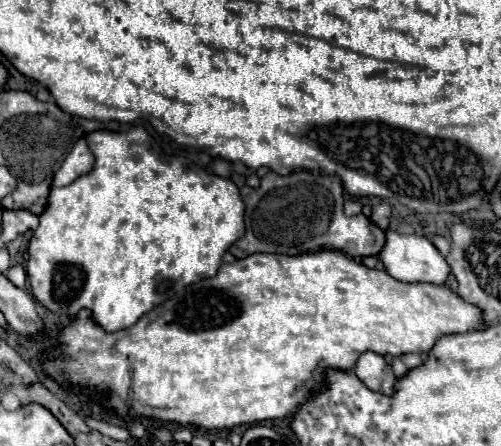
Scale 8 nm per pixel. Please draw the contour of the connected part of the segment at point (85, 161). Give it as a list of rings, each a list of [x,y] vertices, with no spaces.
[[[79,138],[73,146],[73,152],[65,158],[63,166],[59,168],[59,172],[55,174],[53,186],[67,186],[73,180],[77,180],[83,174],[89,174],[93,170],[93,152],[89,150],[85,138]]]

